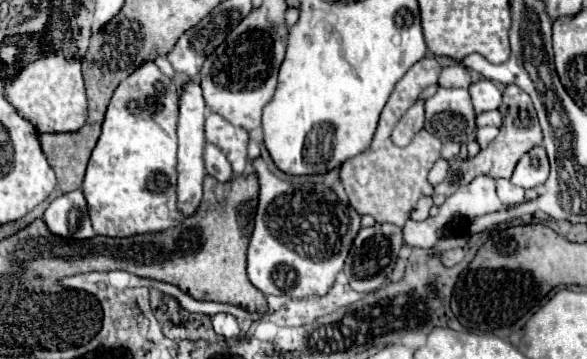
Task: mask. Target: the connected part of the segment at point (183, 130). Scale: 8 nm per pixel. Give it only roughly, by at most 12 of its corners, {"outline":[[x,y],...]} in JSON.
{"outline":[[188,81],[178,119],[178,211],[196,213],[206,175],[204,97]]}

